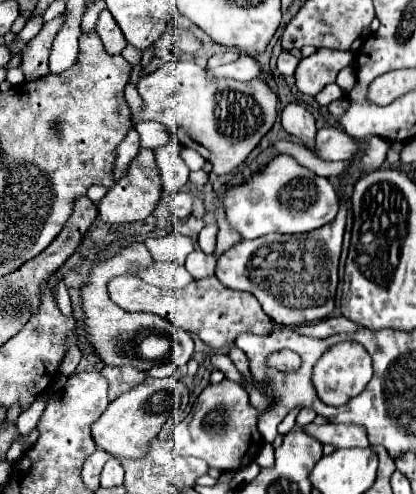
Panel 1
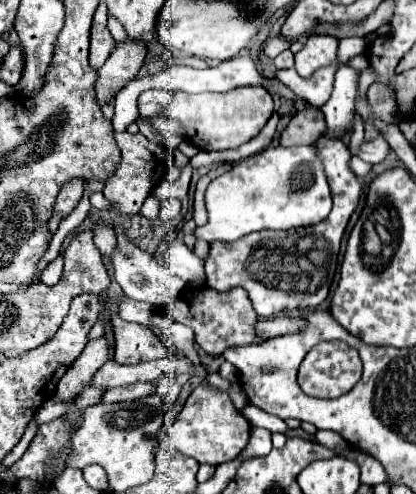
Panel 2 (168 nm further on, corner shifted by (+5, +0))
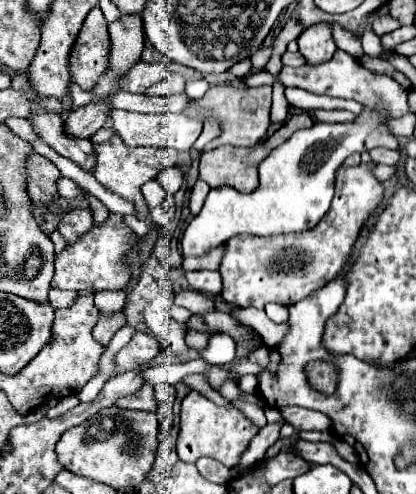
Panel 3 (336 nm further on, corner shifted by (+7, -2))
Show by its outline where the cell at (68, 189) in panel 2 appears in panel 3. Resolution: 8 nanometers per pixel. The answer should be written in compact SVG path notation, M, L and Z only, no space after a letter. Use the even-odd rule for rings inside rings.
M28 155L26 175L28 175L28 193L36 205L48 205L54 197L58 197L56 179L60 177L60 171L46 157Z

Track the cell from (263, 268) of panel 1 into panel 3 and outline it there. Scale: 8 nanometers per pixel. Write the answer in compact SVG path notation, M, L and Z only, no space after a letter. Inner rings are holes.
M372 161L362 163L360 167L340 167L340 171L336 173L336 195L332 199L328 215L324 215L324 219L314 229L304 231L304 233L270 235L270 237L236 235L228 243L224 243L226 255L220 265L222 283L224 283L222 285L224 301L228 301L230 305L236 305L236 307L252 307L254 305L256 309L264 309L264 305L268 301L288 307L288 305L294 305L300 299L308 297L312 291L324 287L330 279L334 279L350 261L354 243L356 243L362 227L366 225L370 215L378 209L380 201L384 199L384 187L376 179L374 167L376 167L376 163L372 163Z

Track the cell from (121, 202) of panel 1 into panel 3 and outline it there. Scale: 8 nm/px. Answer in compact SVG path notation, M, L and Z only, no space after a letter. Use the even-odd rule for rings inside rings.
M110 137L106 143L96 147L98 153L98 161L96 161L96 171L94 177L112 193L132 201L138 209L138 219L146 219L148 217L148 207L144 205L144 197L140 187L150 181L156 179L156 175L160 171L164 171L166 167L188 167L190 165L190 151L178 151L178 149L152 149L152 147L124 147L124 143L120 143L120 139Z

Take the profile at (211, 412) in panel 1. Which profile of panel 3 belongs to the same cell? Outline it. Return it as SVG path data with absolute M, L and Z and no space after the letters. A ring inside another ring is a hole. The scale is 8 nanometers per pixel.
M190 391L182 401L180 413L180 435L178 435L178 457L186 463L196 463L200 457L210 457L226 467L236 467L242 453L248 449L252 437L260 431L238 407L220 407L198 391Z

